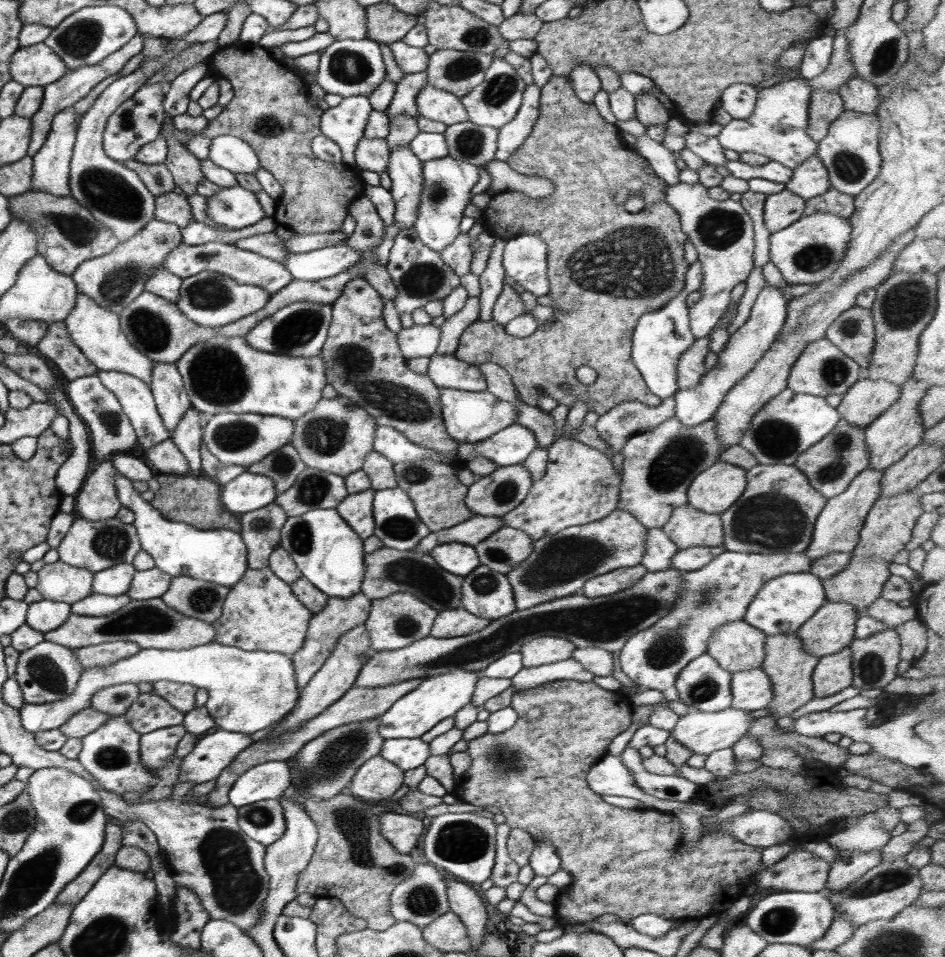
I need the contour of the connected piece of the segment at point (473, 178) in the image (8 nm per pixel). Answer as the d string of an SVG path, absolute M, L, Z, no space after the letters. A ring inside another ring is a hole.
M446 155L444 158L423 162L422 168L423 191L420 195L418 216L412 227L427 248L434 253L442 253L459 235L458 226L466 205L471 202L471 190L478 182L481 167Z

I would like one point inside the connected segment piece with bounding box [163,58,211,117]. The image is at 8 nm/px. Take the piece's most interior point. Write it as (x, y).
(176, 99)

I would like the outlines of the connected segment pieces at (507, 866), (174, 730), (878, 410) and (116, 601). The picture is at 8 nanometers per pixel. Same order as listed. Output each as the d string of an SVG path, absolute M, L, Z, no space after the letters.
M506 823L497 826L495 842L495 866L492 870L490 879L494 886L505 889L513 882L517 881L520 866L513 862L507 849L507 838L511 828Z
M179 724L168 728L158 728L141 736L140 763L158 777L158 782L144 794L126 792L121 796L124 802L144 804L144 802L172 799L173 786L176 784L180 765L182 765L182 758L176 757L176 750L186 733L184 725Z
M883 379L858 380L850 386L836 409L846 422L865 428L898 399L900 399L898 385Z
M90 593L86 598L71 604L71 613L87 617L108 616L131 601L127 594L108 596Z

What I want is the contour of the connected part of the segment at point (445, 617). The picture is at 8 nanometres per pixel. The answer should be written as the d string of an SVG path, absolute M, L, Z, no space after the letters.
M462 606L450 608L439 611L429 635L434 638L469 635L486 628L492 621L492 618L476 616Z

